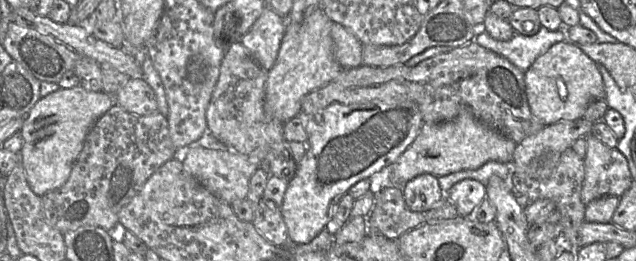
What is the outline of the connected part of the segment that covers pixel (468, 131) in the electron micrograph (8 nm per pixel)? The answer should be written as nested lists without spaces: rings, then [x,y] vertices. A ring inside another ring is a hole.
[[[463,111],[450,121],[423,123],[413,143],[391,165],[373,175],[382,185],[402,187],[421,174],[445,176],[462,170],[474,170],[488,161],[510,164],[517,143],[478,121],[470,111]]]

